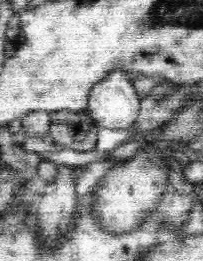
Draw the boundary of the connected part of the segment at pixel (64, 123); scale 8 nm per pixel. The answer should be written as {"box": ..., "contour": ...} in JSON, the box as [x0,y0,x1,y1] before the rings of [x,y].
{"box":[49,108,100,151],"contour":[[[88,108],[81,111],[56,111],[50,113],[49,137],[60,147],[75,151],[92,150],[100,128],[89,116]]]}

